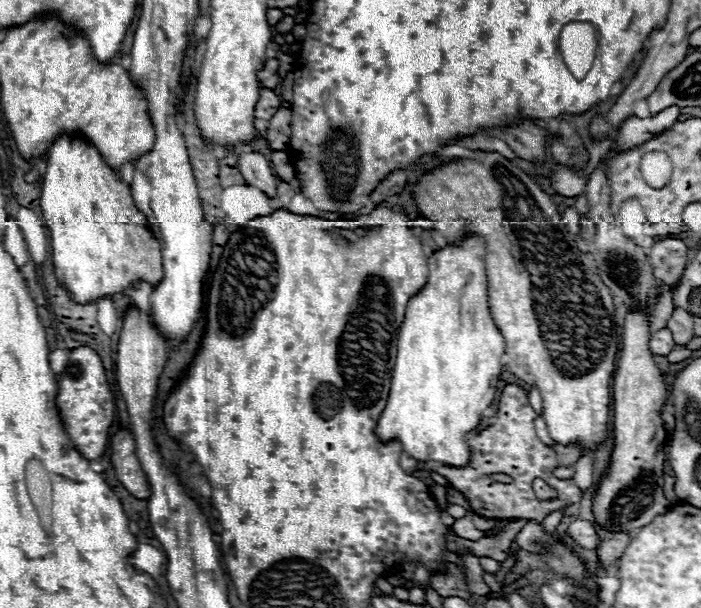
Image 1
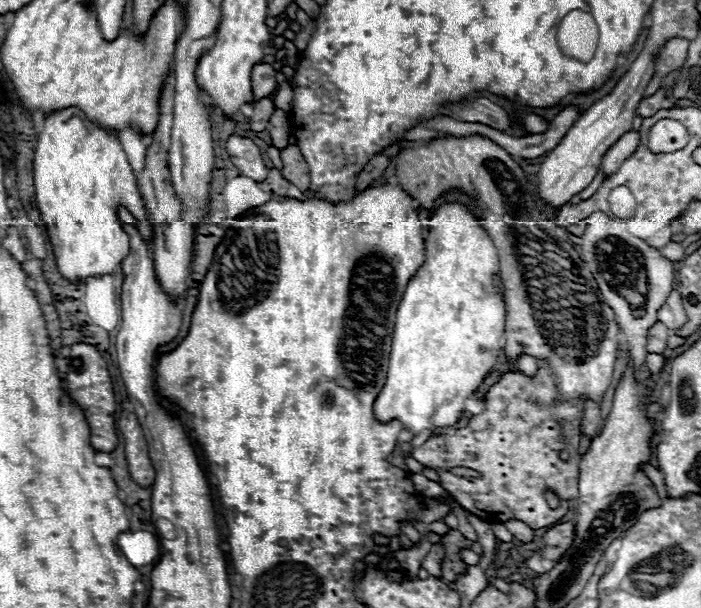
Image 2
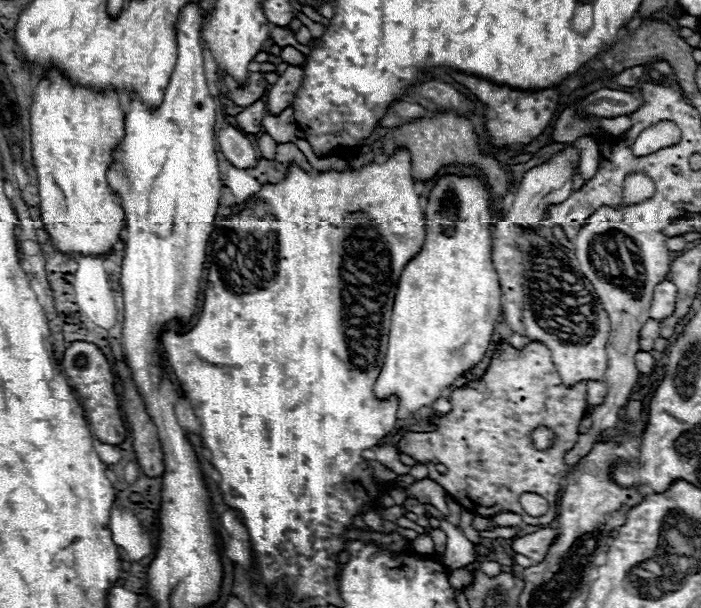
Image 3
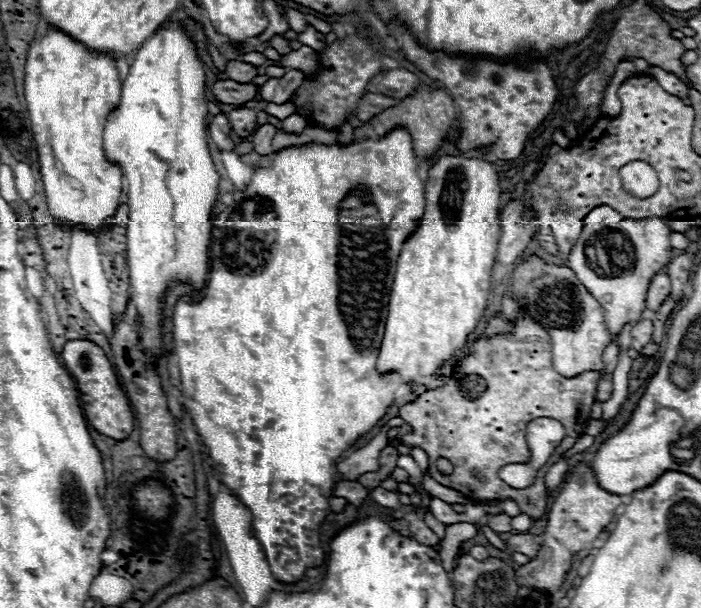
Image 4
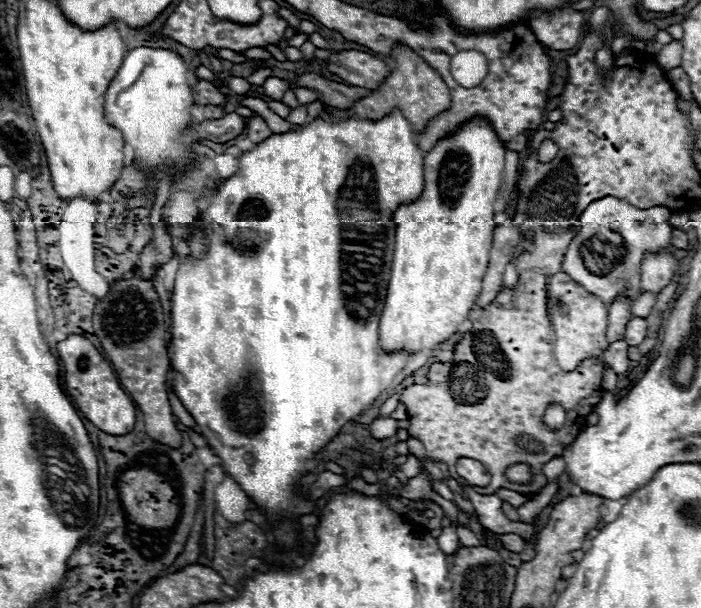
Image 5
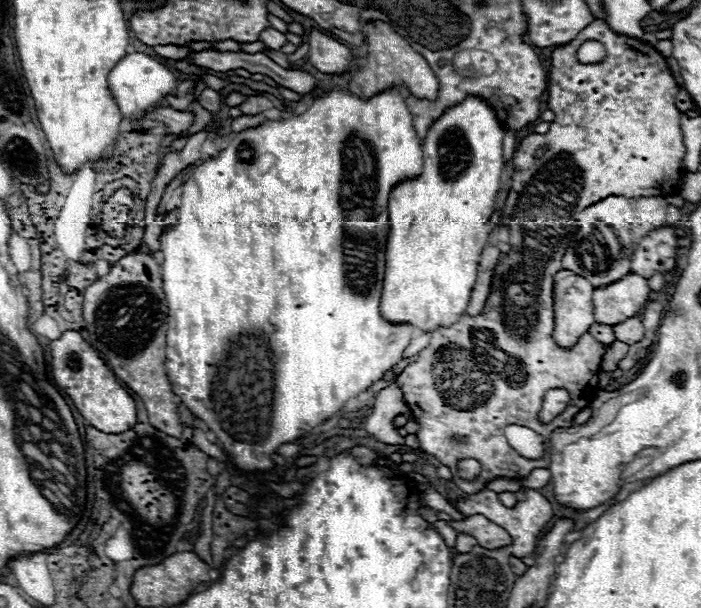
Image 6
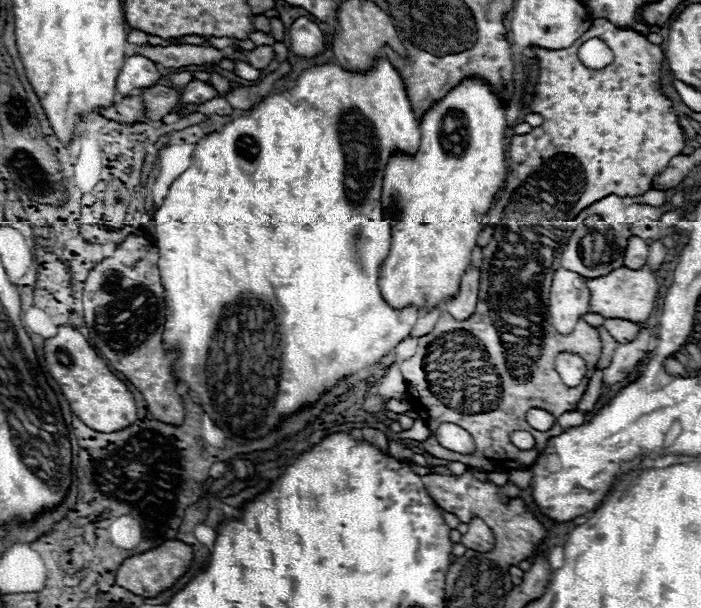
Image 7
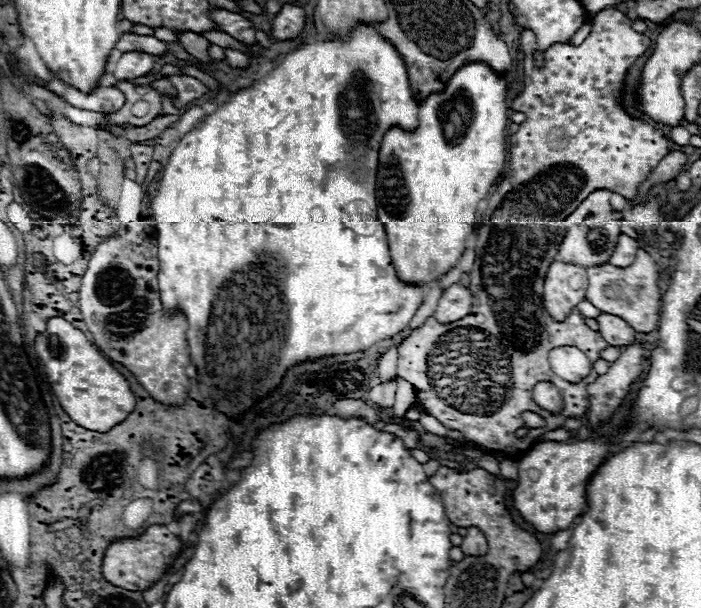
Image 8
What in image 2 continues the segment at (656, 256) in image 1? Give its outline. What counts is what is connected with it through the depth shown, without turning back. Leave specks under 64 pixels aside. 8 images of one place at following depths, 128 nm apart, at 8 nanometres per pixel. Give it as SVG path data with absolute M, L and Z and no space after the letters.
M668 242L666 246L660 248L660 254L662 254L664 258L668 258L670 262L678 262L678 260L684 258L684 246L678 244L678 242Z

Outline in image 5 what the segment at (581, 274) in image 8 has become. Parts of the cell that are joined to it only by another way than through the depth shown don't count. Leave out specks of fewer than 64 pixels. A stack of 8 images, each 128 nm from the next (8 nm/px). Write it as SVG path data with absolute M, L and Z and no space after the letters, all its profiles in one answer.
M554 274L548 278L548 314L554 328L556 344L554 358L564 372L574 370L582 360L596 358L604 360L604 350L608 348L606 328L608 328L608 308L582 286L578 286L568 274Z

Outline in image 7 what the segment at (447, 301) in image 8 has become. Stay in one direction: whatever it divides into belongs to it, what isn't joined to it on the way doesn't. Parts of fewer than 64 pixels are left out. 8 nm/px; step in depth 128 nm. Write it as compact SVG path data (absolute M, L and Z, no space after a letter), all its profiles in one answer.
M468 268L456 298L446 304L446 312L450 312L456 320L468 320L478 304L478 286L480 286L480 268Z

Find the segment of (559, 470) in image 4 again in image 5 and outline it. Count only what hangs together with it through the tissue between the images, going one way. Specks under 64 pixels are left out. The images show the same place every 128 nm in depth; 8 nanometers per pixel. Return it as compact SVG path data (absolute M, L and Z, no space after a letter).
M554 480L554 482L548 482L542 490L540 490L540 494L538 494L538 498L536 500L530 500L530 502L526 502L524 506L520 506L518 508L518 520L520 522L534 522L534 518L550 504L550 500L552 500L552 496L558 492L558 482Z

